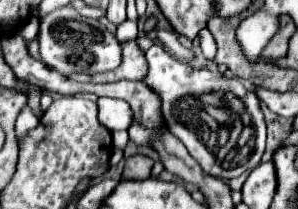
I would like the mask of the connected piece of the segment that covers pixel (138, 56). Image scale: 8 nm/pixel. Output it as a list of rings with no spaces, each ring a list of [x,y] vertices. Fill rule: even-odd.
[[[130,41],[130,43],[122,45],[122,65],[116,71],[96,75],[94,79],[86,77],[84,81],[94,81],[94,83],[100,83],[100,81],[120,81],[120,79],[140,81],[144,75],[146,75],[144,53],[138,49],[136,41]]]

